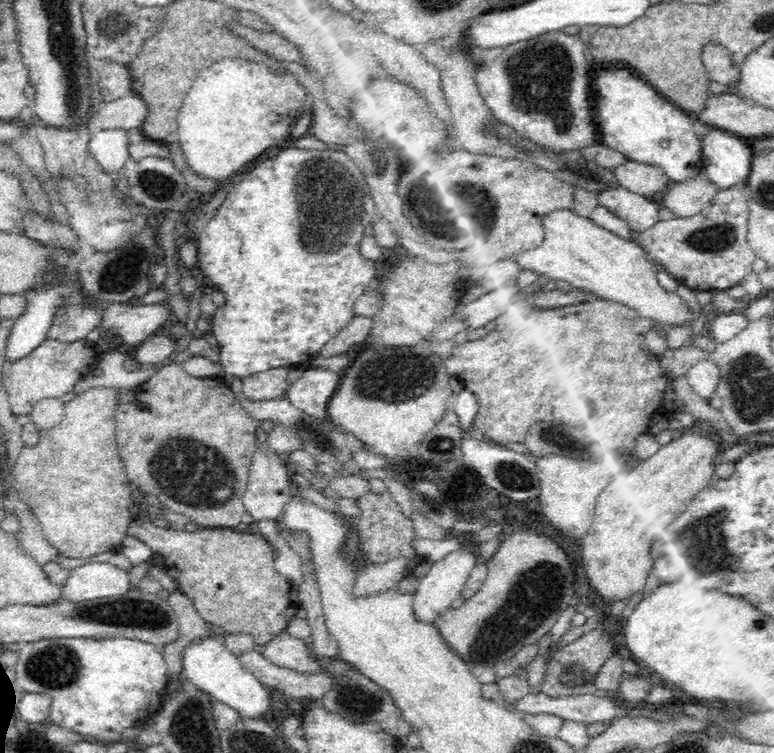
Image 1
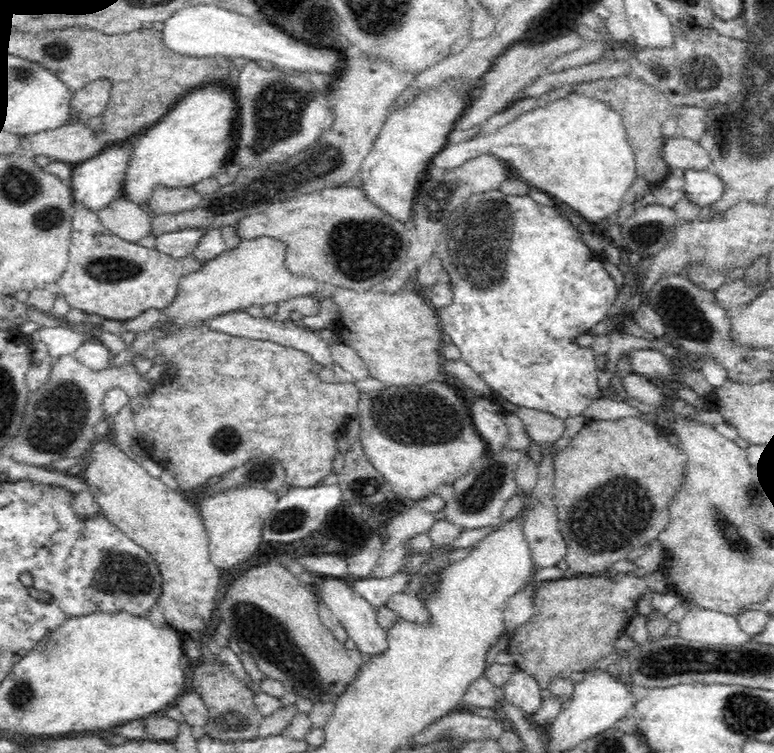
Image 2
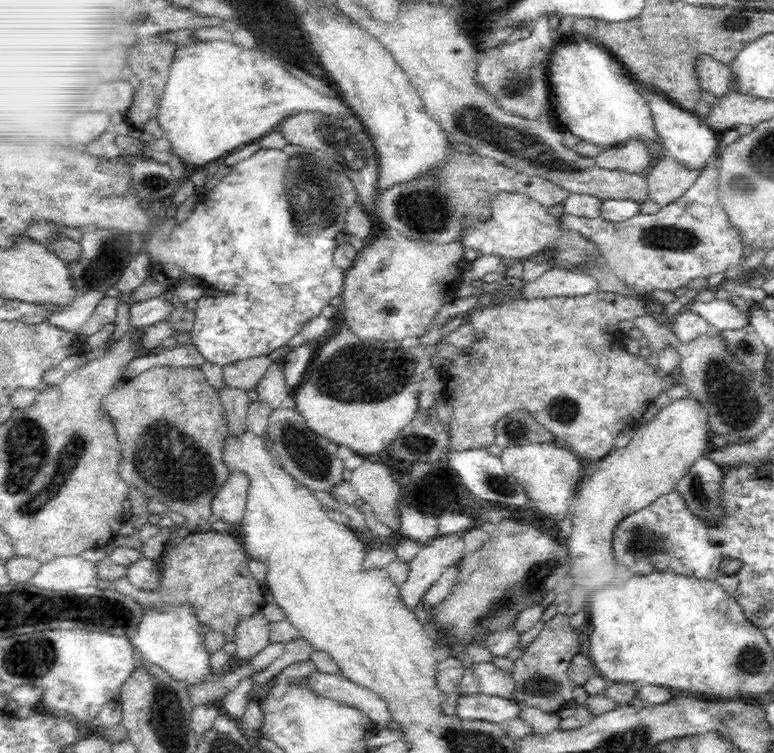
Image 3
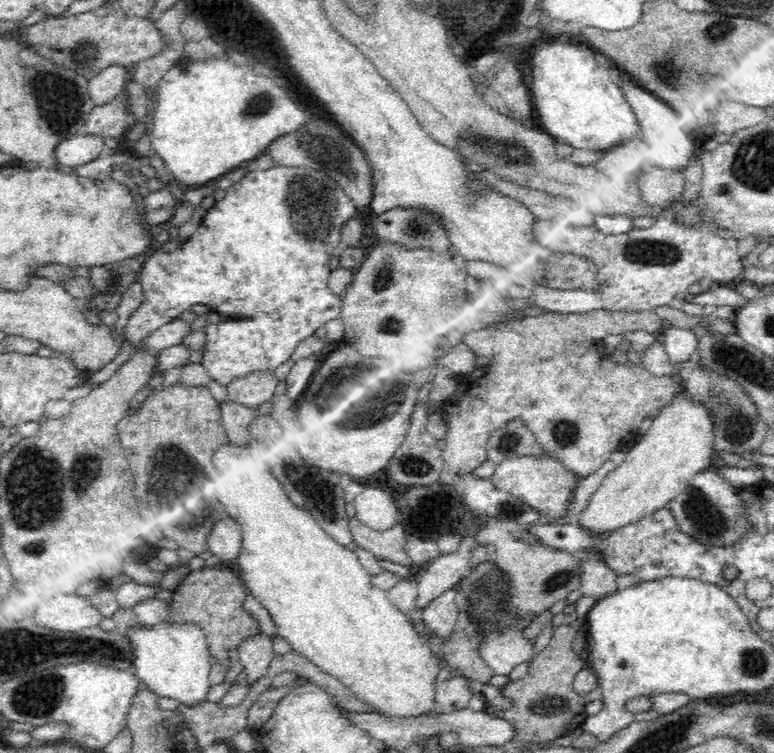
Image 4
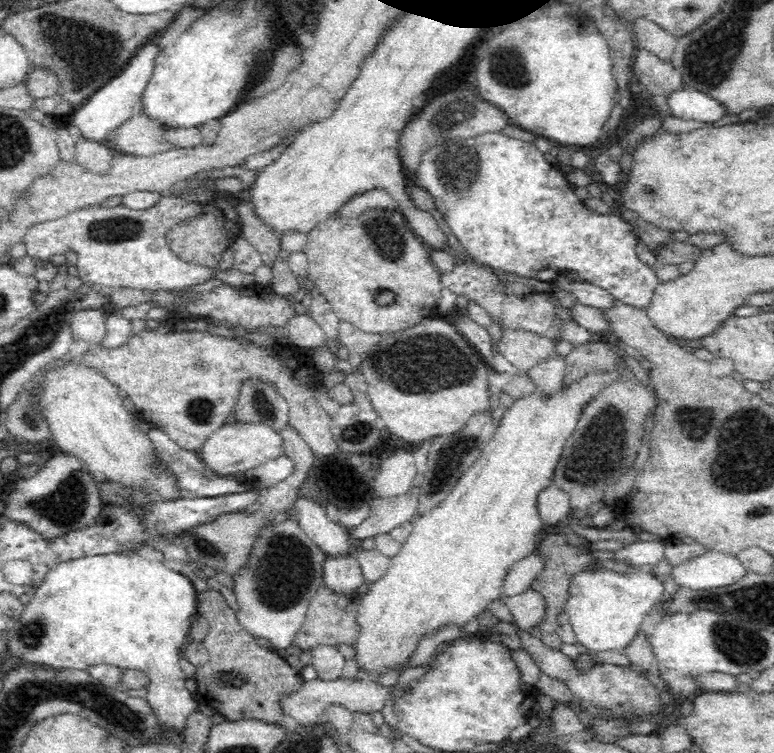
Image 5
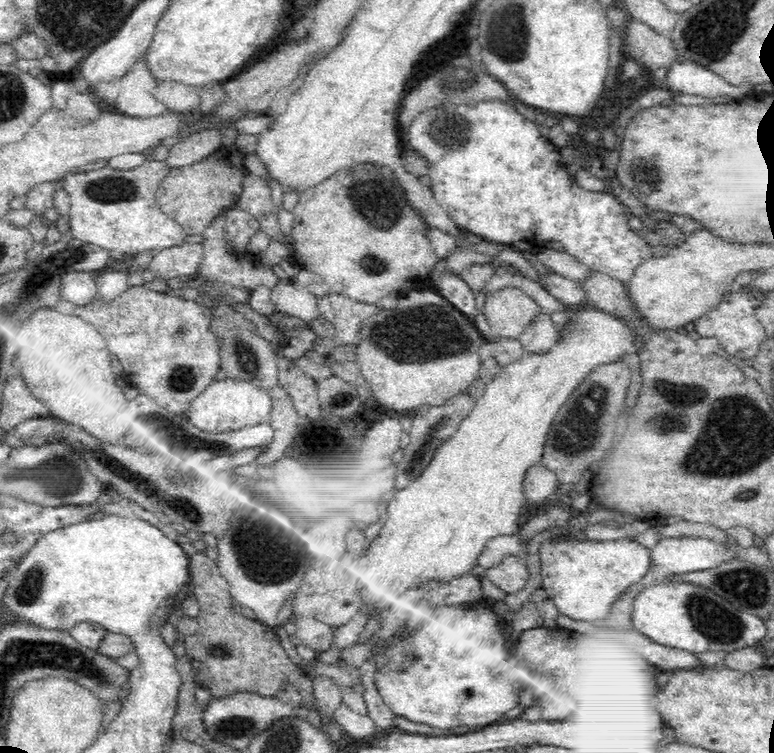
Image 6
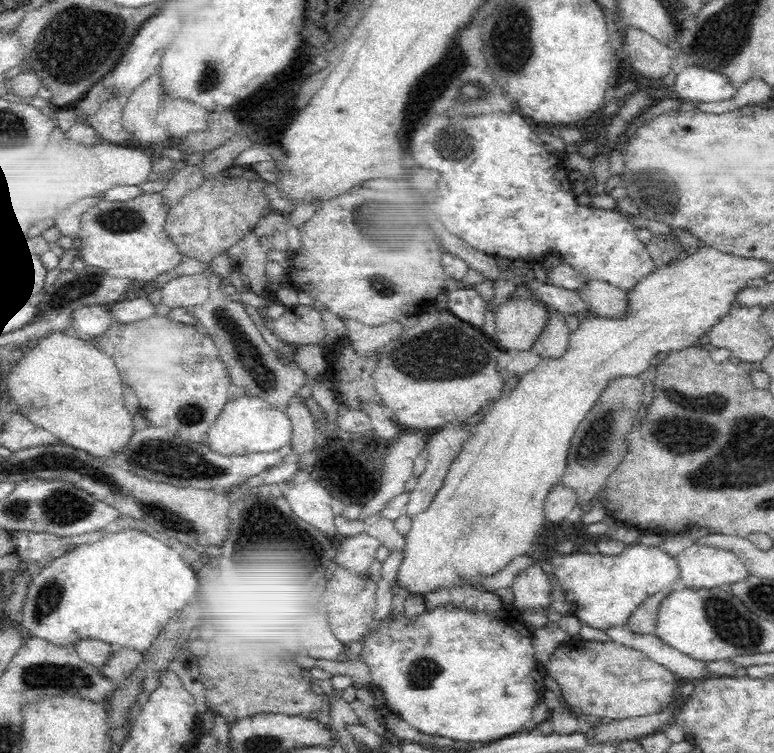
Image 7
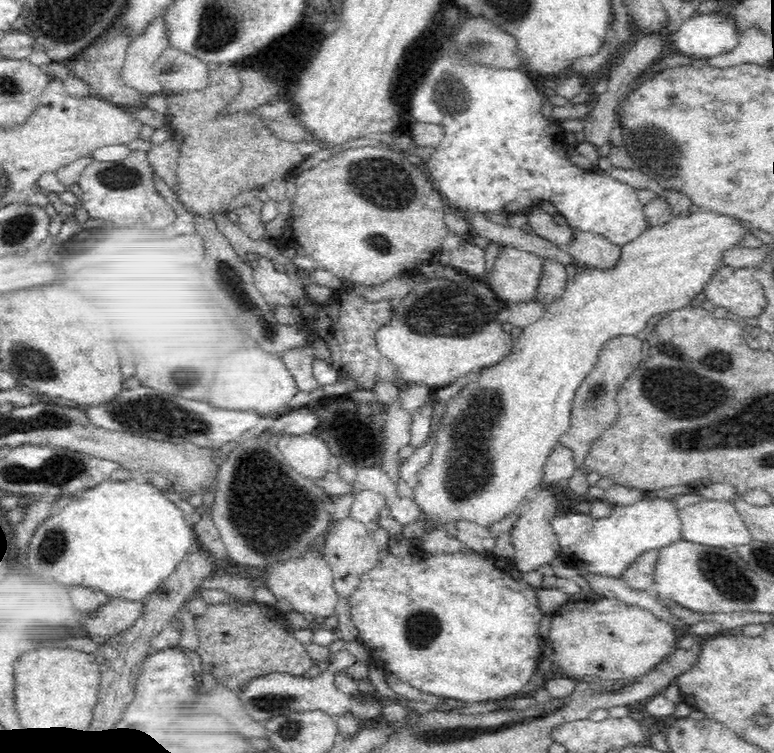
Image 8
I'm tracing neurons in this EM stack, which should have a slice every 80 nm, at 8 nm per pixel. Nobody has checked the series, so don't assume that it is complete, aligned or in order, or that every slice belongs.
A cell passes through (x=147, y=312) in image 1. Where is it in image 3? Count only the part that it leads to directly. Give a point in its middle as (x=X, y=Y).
(x=144, y=314)

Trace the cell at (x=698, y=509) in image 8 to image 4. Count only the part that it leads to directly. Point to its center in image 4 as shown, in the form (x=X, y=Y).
(x=69, y=614)

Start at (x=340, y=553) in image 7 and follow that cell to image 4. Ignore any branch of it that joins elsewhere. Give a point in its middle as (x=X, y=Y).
(x=439, y=615)

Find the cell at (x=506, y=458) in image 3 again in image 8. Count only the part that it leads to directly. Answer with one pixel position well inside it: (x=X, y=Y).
(x=248, y=379)

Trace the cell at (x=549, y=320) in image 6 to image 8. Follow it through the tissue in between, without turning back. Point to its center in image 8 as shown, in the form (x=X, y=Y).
(x=554, y=277)

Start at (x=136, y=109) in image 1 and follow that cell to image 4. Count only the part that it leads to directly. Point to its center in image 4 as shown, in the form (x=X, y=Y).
(x=109, y=120)

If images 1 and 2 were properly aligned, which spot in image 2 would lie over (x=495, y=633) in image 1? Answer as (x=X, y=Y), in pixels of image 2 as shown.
(x=308, y=678)

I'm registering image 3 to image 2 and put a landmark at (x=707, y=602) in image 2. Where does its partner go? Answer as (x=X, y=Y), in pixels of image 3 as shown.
(x=72, y=553)

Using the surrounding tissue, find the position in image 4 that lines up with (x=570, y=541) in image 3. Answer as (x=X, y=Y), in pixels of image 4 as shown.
(x=572, y=563)

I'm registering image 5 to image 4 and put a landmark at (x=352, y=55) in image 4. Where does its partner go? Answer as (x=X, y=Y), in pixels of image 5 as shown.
(x=412, y=32)

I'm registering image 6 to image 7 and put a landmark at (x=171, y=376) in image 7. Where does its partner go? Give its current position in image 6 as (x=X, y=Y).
(x=158, y=343)

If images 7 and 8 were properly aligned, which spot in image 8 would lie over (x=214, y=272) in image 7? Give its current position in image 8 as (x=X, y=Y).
(x=213, y=235)

